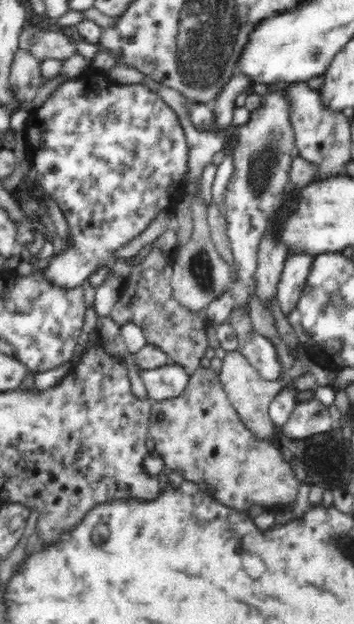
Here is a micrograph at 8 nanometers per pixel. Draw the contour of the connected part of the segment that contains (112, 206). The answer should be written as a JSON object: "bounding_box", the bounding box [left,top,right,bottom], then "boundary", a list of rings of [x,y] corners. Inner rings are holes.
{"bounding_box":[31,73,189,288],"boundary":[[[100,73],[100,78],[96,80],[96,83],[94,81],[86,83],[86,81],[78,81],[76,78],[66,79],[62,85],[55,87],[54,93],[36,111],[37,121],[40,121],[40,126],[37,127],[41,131],[46,131],[42,135],[41,140],[48,141],[48,143],[40,143],[40,147],[34,151],[34,159],[32,159],[31,165],[36,173],[39,185],[58,204],[62,212],[64,212],[64,216],[68,220],[68,228],[70,228],[70,237],[66,241],[67,248],[55,256],[52,255],[49,266],[42,270],[42,272],[48,278],[50,284],[56,284],[56,286],[62,286],[64,288],[82,286],[84,279],[89,279],[90,274],[95,269],[98,269],[98,267],[115,265],[116,259],[113,253],[119,247],[122,247],[122,245],[126,245],[131,239],[140,236],[149,227],[150,222],[158,217],[161,211],[173,210],[176,203],[185,193],[186,175],[189,169],[189,144],[177,113],[146,84],[118,84],[115,81],[114,85],[110,85],[110,79],[102,75]]]}

